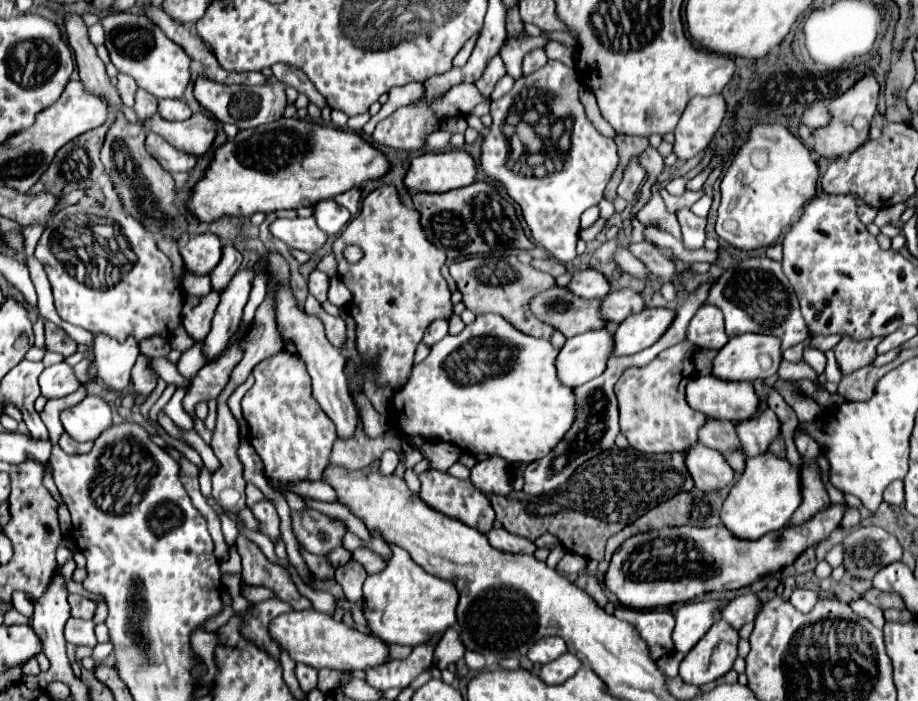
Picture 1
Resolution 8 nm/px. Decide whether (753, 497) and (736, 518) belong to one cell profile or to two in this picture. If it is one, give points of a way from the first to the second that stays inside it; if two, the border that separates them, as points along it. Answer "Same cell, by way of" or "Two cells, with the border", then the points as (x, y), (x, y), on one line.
Same cell, by way of (743, 509)

